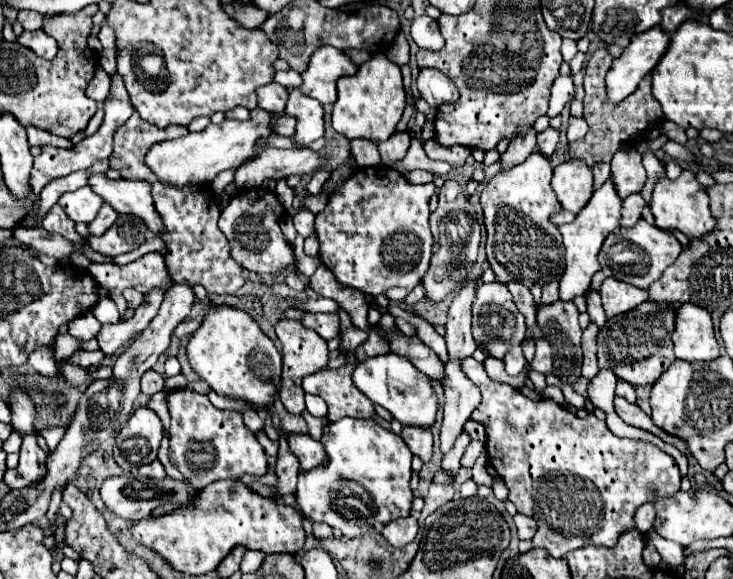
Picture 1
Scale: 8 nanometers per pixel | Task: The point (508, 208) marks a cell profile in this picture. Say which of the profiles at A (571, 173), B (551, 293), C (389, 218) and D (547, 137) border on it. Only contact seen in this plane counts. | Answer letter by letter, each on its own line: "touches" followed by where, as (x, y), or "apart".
A: touches (553, 190)
B: touches (549, 281)
C: apart
D: touches (541, 153)

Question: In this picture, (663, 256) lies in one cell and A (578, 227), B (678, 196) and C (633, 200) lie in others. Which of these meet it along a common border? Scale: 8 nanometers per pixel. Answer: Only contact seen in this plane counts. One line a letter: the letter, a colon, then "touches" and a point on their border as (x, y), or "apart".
A: touches (597, 257)
B: touches (660, 229)
C: touches (631, 226)

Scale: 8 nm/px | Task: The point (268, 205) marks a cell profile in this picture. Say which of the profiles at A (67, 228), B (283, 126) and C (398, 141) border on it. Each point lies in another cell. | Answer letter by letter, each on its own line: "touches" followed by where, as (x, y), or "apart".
A: apart
B: apart
C: apart

